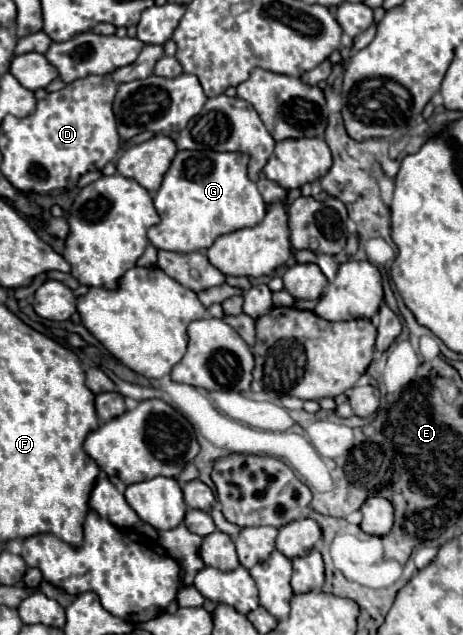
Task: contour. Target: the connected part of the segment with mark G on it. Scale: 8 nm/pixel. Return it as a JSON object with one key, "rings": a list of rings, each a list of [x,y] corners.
{"rings":[[[214,150],[178,152],[168,172],[164,174],[160,190],[154,194],[154,206],[160,216],[160,222],[148,230],[148,240],[160,250],[182,254],[208,250],[218,236],[246,226],[256,226],[266,214],[266,202],[262,200],[256,182],[248,178],[248,156],[238,152],[214,152]]]}

